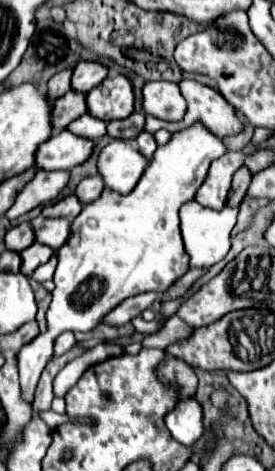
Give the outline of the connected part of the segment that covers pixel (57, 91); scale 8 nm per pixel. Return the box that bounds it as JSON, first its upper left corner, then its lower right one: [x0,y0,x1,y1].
[46,70,72,104]

